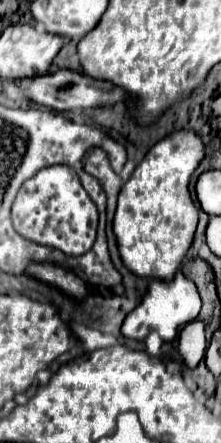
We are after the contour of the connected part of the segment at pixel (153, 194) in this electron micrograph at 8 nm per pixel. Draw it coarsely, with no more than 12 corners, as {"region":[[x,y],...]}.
{"region":[[201,135],[157,141],[113,231],[135,275],[171,279],[197,227]]}

